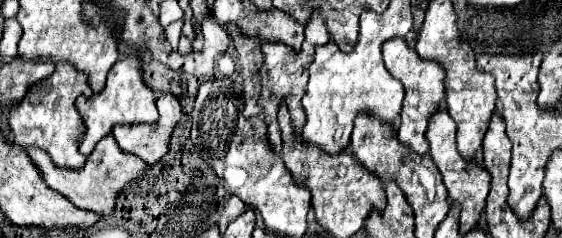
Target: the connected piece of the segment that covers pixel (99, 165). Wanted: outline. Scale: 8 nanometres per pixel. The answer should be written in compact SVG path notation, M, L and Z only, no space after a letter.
M112 135L100 139L100 143L94 147L92 155L86 159L84 167L80 169L66 169L66 167L54 167L52 159L48 159L48 155L44 155L44 151L36 149L36 147L28 147L28 157L32 161L36 161L36 167L42 175L42 179L46 181L46 185L50 189L56 189L58 193L62 193L66 199L70 199L76 207L86 209L86 211L94 211L100 215L108 215L114 205L116 205L116 197L118 193L134 179L142 179L148 171L148 165L140 159L136 159L134 155L124 155L120 151L120 147L116 147L116 141Z

